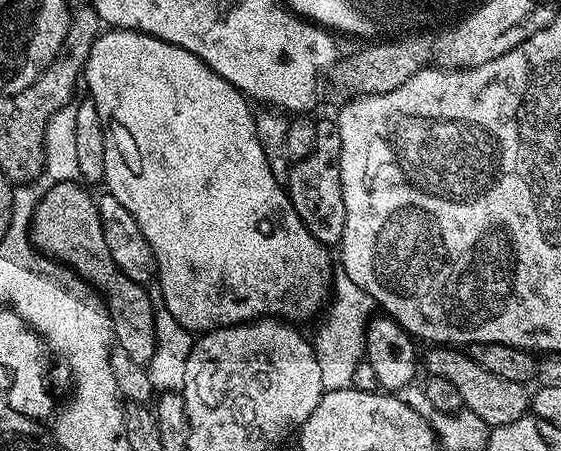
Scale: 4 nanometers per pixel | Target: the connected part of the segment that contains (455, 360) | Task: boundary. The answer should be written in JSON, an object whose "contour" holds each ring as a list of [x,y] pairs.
{"contour":[[[435,345],[428,355],[421,359],[422,366],[428,376],[443,377],[461,393],[463,407],[477,413],[488,428],[509,425],[509,421],[517,421],[529,411],[529,391],[526,386],[517,381],[505,381],[505,377],[493,377],[486,369],[481,369],[477,361],[473,361],[462,350],[451,345]]]}

